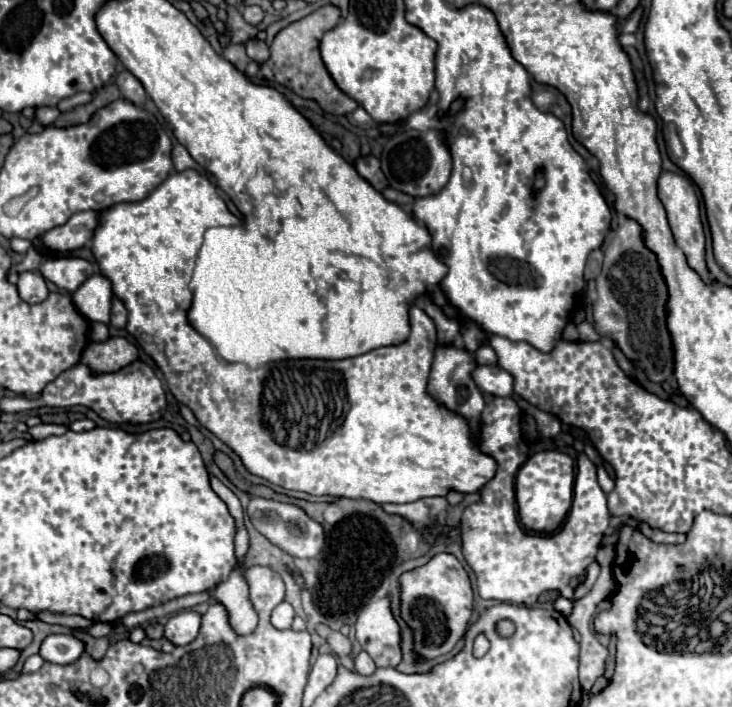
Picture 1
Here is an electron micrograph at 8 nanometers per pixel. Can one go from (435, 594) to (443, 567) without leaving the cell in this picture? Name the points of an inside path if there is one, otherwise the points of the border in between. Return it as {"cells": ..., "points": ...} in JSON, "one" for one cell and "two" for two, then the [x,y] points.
{"cells":"one","points":[[437,580]]}

